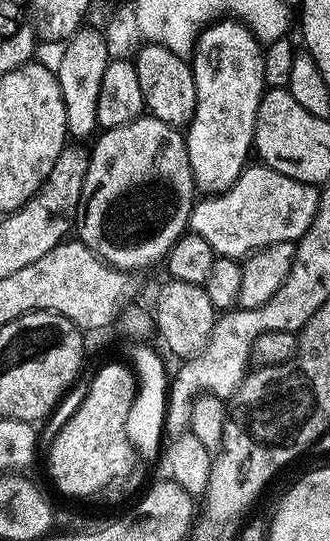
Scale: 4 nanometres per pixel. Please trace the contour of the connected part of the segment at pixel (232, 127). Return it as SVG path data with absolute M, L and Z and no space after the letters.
M215 21L206 28L198 37L197 44L192 52L192 70L194 72L194 84L196 85L196 109L194 116L190 119L188 126L184 131L184 138L186 141L186 148L188 149L188 161L192 169L192 177L194 178L194 186L202 193L223 193L229 190L230 186L242 176L243 171L248 166L246 158L252 155L252 148L254 145L254 126L256 125L256 113L258 106L264 94L264 84L262 81L262 74L264 73L264 61L262 56L264 54L263 48L260 46L254 35L241 23L237 21Z

